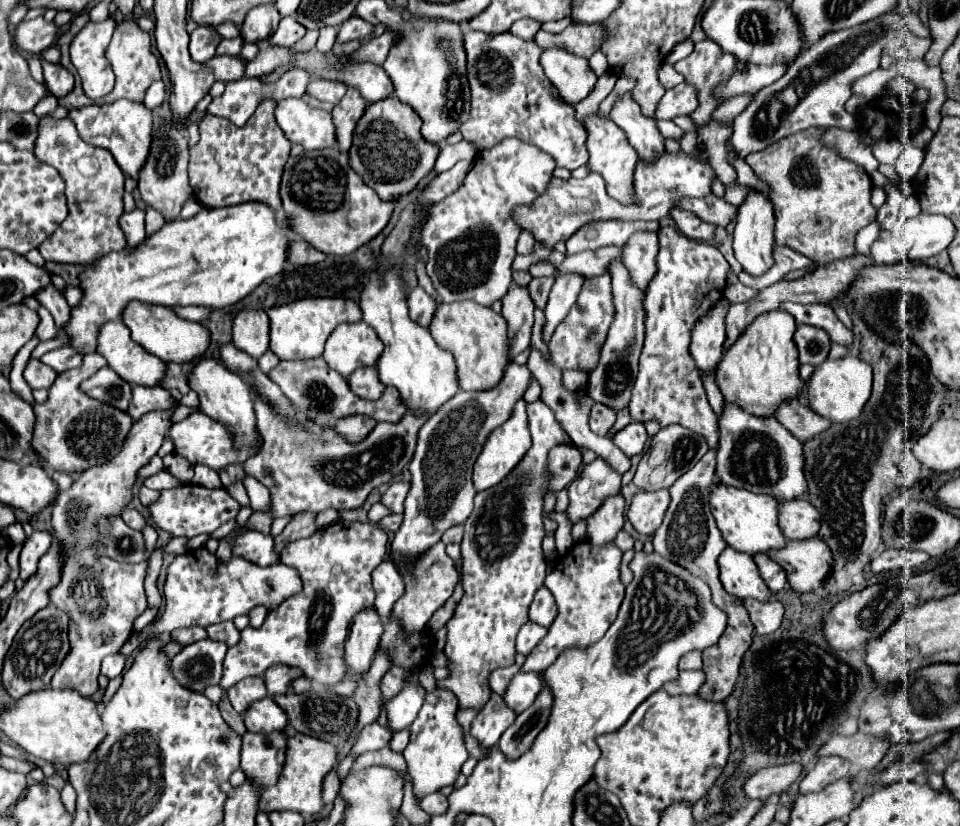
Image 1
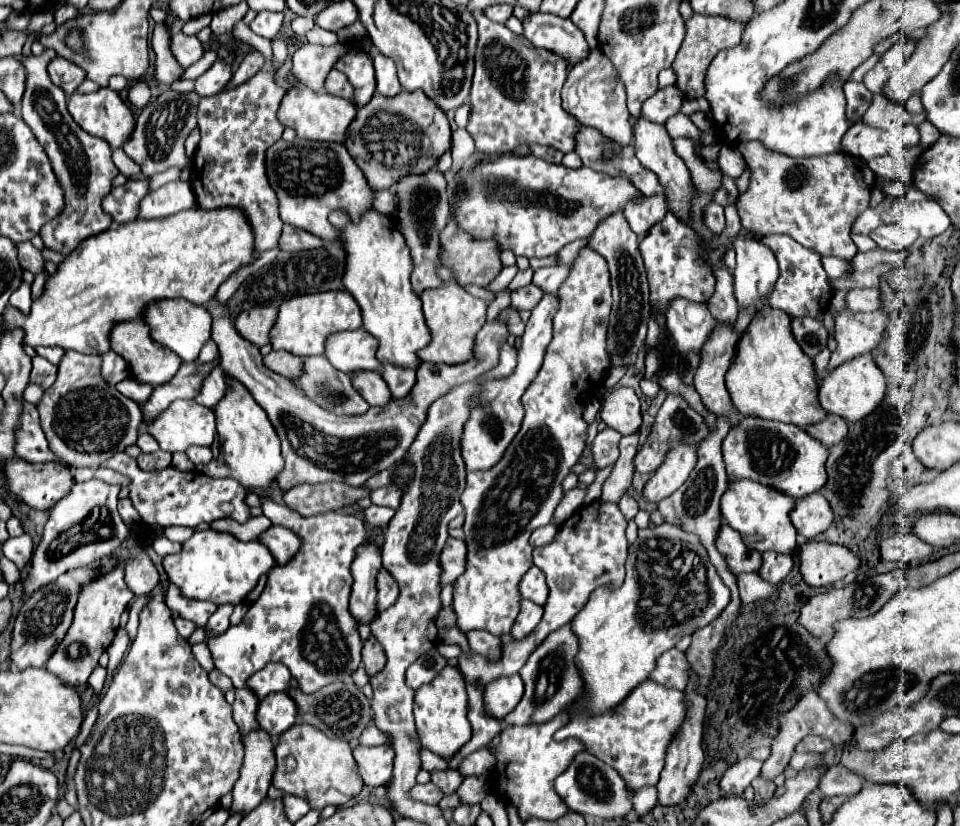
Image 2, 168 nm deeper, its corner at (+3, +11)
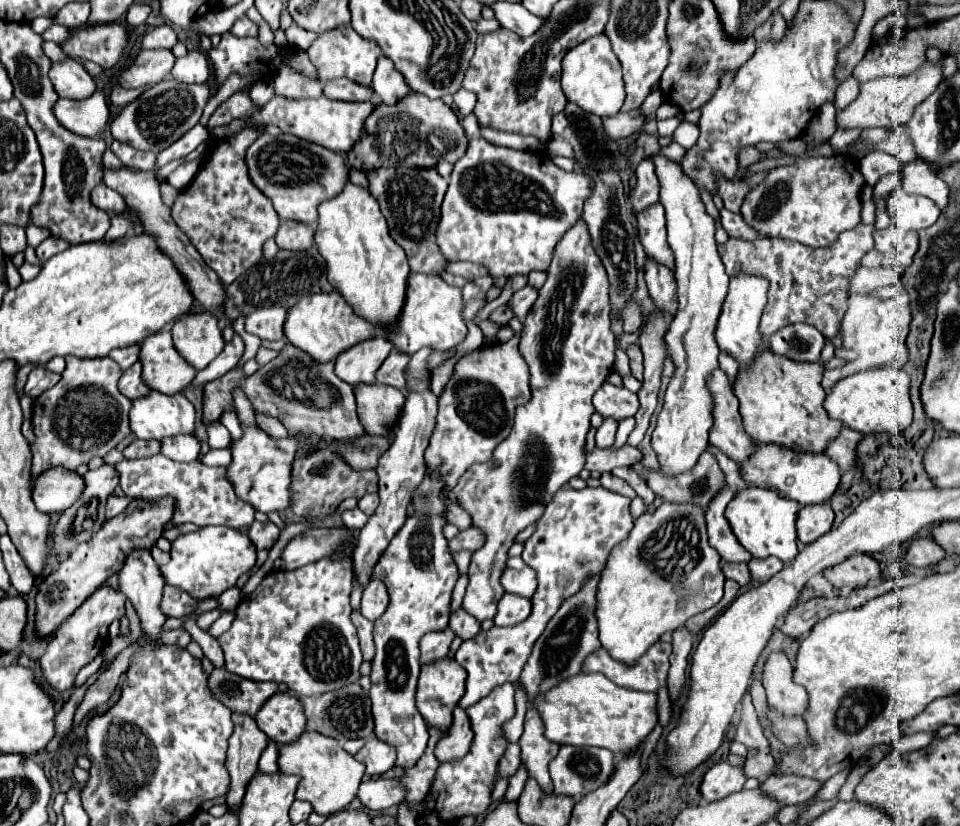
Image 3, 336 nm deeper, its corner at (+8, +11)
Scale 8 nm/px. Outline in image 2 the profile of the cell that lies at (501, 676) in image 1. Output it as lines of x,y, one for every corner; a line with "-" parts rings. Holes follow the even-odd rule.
473,631
467,635
467,639
469,639
469,647
481,657
493,659
493,661
501,659
501,639
499,637
493,637
491,633
485,633
485,631

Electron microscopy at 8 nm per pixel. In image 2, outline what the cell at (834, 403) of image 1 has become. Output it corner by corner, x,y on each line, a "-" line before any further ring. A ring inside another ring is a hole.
869,353
861,357
853,357
853,361
847,361
845,365
839,365
837,369
829,369
819,383
821,407
829,413
843,417
845,421
863,419
881,403
883,397
885,397
885,377

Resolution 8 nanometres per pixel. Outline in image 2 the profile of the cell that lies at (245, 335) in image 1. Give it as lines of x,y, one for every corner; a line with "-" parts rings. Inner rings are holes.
273,305
249,309
237,315
235,329
241,333
241,337
251,341
253,345
263,347
269,343
269,331
275,323
275,317
277,317
277,307

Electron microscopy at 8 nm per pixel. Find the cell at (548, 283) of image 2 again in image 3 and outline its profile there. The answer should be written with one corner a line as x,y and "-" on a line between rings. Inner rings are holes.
524,287
524,289
516,291
516,293
508,299
506,309
508,309
508,311
512,311
512,313
514,313
514,317
524,319
524,317
528,315
530,307
532,307
532,305
534,305
534,301
536,301
536,295
538,295
538,291
536,291
536,289
532,289
532,287

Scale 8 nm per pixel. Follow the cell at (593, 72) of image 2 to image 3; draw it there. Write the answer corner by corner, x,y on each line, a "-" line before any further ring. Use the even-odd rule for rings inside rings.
604,33
582,41
582,45
572,47
562,59
562,89
568,101
580,105
584,111
598,117
616,115
624,103
624,81
618,57
612,53
608,37

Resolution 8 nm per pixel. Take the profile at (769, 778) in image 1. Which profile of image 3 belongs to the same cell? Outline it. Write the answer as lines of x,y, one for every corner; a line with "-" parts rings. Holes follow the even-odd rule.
720,761
706,771
706,775
700,783
702,801
712,803
712,801
724,799
724,797
740,791
744,781
746,781
746,777
744,777
742,769
732,767
728,761

